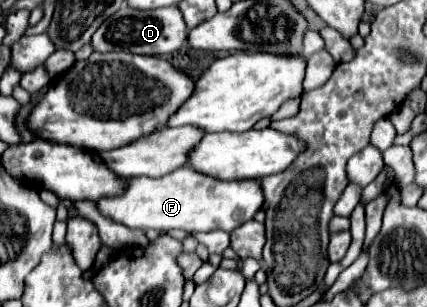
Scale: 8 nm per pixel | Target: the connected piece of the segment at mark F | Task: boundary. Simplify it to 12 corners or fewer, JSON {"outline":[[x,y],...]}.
{"outline":[[192,167],[128,179],[102,215],[132,229],[232,231],[264,205],[258,179]]}

